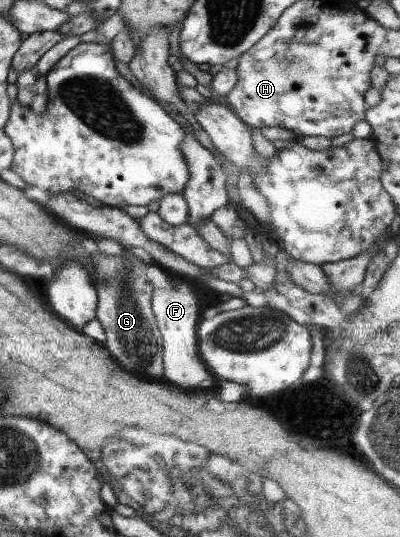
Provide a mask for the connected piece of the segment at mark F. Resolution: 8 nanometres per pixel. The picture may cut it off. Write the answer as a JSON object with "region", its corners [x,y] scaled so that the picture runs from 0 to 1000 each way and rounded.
{"region":[[[418,510],[428,534],[383,536],[378,549],[378,581],[398,613],[405,641],[408,706],[430,715],[473,726],[520,726],[538,721],[538,709],[495,665],[490,654],[490,611],[503,583],[485,542],[460,523]]]}

